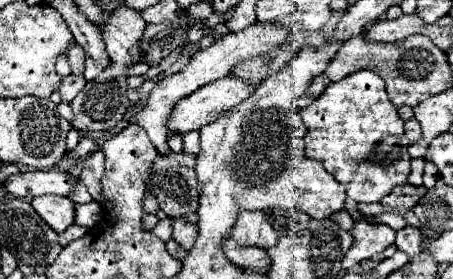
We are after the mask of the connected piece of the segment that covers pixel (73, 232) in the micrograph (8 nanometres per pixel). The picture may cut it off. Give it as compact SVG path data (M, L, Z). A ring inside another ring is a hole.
M70 224L64 232L60 232L60 244L62 244L62 246L68 246L70 242L78 240L80 236L84 236L86 232L88 232L88 228L84 228L84 226L80 226L80 224Z

